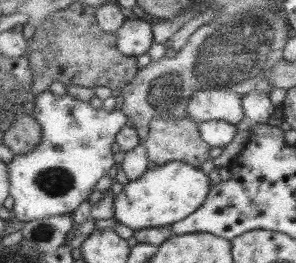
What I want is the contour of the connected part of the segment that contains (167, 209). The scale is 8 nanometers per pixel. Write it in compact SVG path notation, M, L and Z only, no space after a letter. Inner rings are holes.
M179 161L157 166L153 170L147 170L140 178L123 185L121 193L115 196L114 219L134 230L173 224L187 218L187 215L193 214L207 200L207 194L212 187L210 182L209 176L204 174L199 167L191 167L191 165L179 163Z

